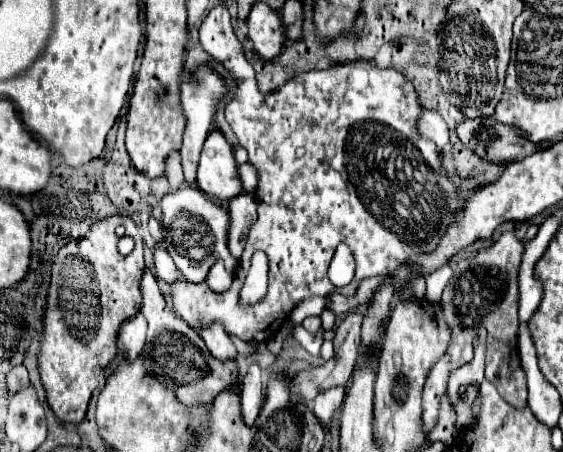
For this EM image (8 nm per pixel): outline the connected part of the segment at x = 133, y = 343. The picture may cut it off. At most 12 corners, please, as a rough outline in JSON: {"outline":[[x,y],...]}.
{"outline":[[138,313],[120,327],[118,355],[134,359],[146,341],[146,319]]}

